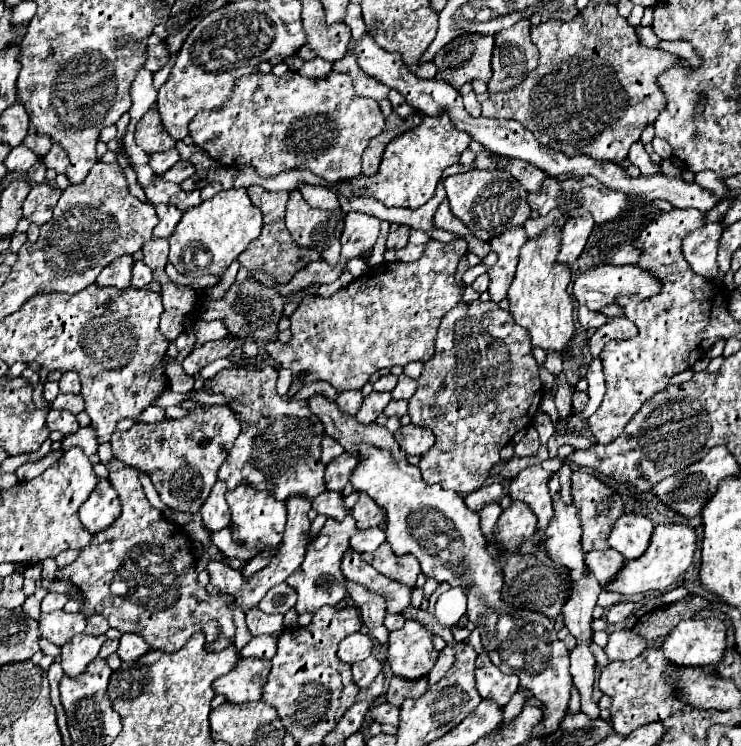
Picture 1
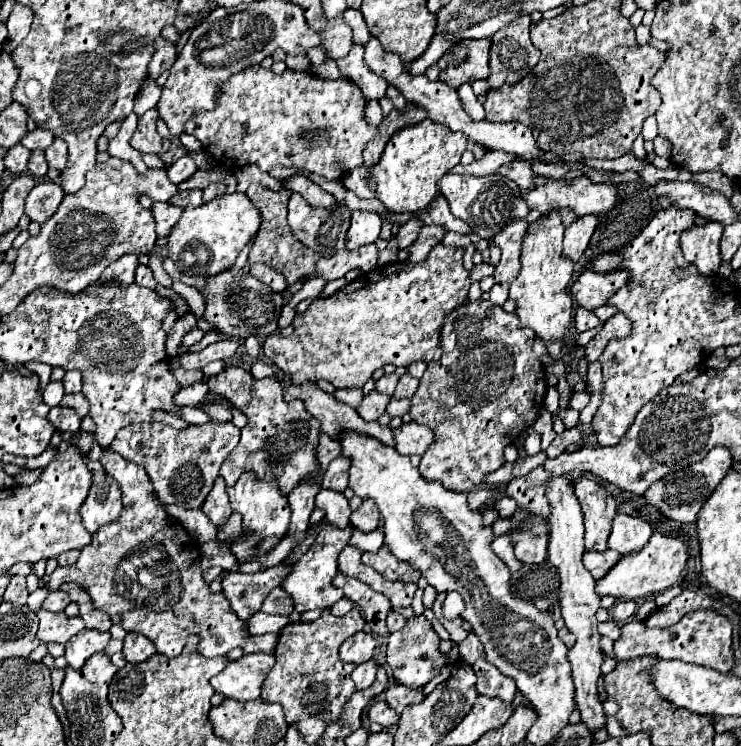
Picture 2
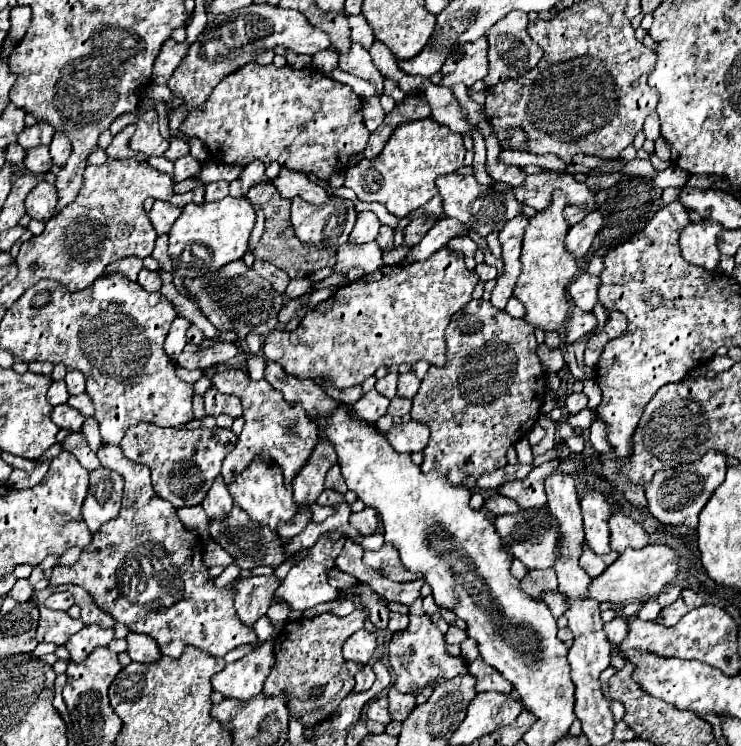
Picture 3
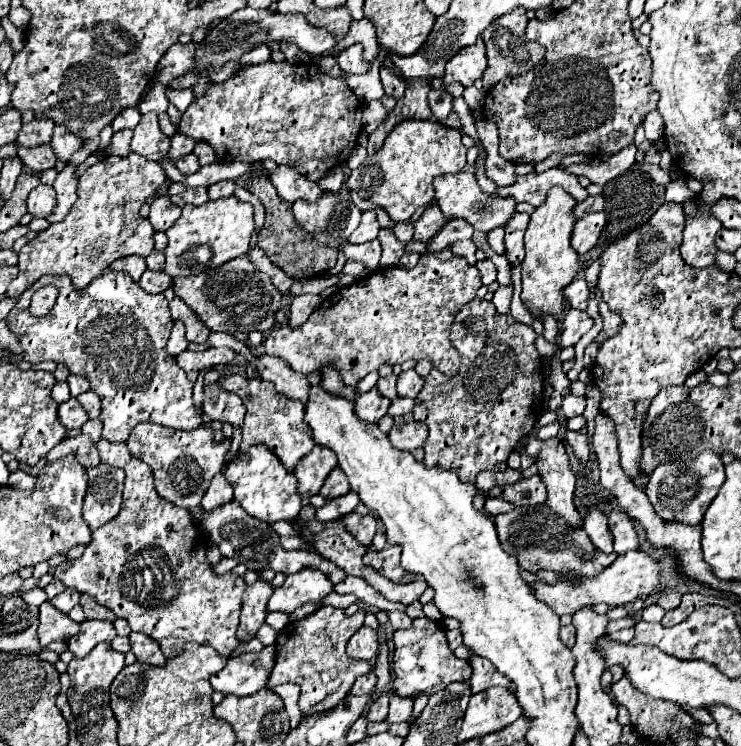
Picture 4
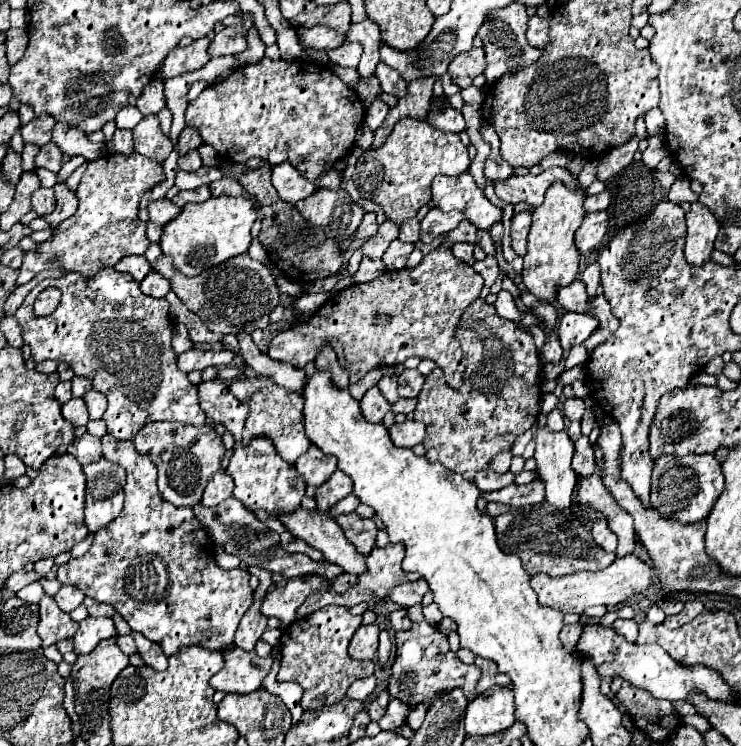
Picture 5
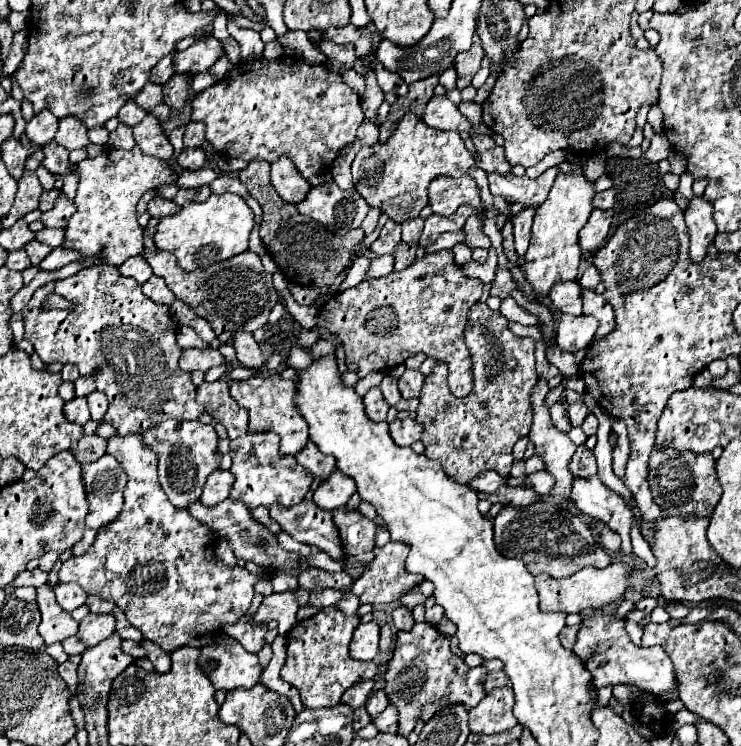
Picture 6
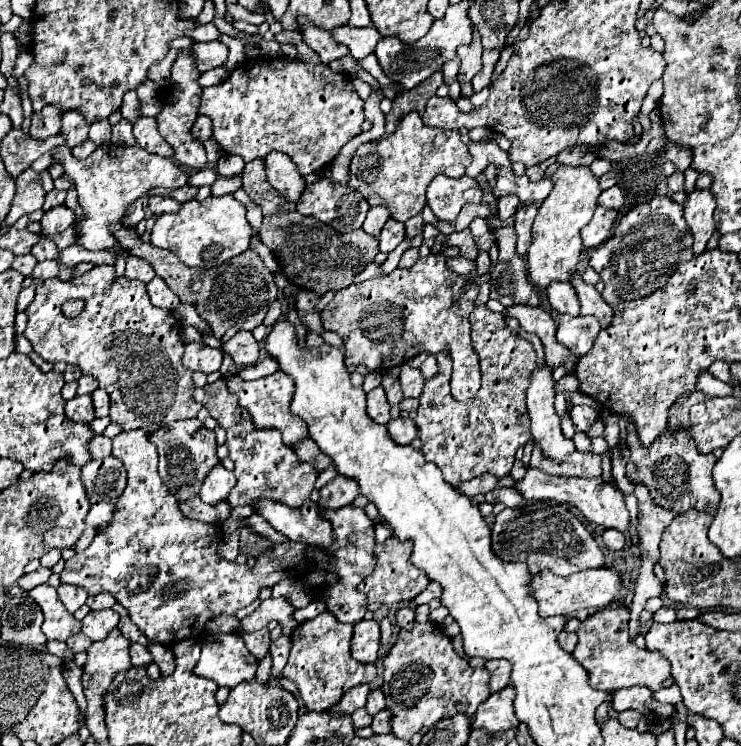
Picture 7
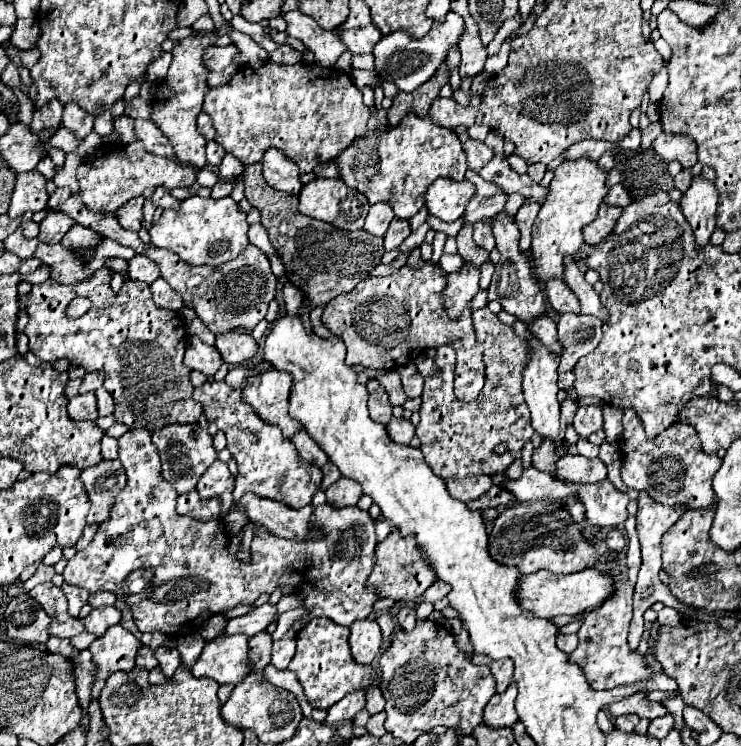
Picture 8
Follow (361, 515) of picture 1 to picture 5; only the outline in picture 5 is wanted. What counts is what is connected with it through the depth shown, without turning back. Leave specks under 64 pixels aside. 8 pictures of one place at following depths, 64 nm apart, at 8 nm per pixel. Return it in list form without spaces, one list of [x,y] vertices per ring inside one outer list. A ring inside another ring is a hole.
[[[352,512],[352,514],[346,514],[346,516],[338,516],[336,522],[338,522],[338,526],[344,530],[346,540],[348,540],[362,556],[368,556],[370,550],[374,548],[374,540],[376,540],[376,532],[378,532],[374,520],[360,518],[356,512]]]

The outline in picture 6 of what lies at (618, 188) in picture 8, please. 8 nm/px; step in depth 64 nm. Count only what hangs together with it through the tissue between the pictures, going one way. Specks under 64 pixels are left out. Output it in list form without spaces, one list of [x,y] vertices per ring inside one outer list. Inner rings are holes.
[[[614,188],[598,192],[594,198],[594,208],[614,208],[614,204],[616,204],[616,190]]]

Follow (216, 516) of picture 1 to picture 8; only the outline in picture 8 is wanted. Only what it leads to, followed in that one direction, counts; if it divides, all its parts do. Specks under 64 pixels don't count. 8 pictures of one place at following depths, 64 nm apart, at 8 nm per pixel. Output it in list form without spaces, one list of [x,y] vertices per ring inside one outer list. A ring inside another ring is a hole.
[[[216,460],[208,470],[202,480],[198,480],[198,492],[204,500],[208,498],[220,498],[222,492],[234,488],[234,476],[230,474],[226,462]]]

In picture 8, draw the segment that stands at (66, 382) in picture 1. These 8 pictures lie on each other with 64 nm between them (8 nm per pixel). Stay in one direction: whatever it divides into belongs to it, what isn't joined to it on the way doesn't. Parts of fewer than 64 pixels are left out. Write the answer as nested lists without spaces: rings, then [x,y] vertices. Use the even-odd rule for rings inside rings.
[[[88,372],[88,374],[84,376],[82,386],[80,386],[80,394],[94,392],[94,390],[98,390],[102,384],[104,384],[104,376],[102,376],[102,372]]]

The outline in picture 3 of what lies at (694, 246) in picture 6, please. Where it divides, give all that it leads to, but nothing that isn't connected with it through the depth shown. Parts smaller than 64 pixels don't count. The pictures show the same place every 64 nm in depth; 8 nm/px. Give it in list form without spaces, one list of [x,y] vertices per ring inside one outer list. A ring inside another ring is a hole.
[[[712,220],[690,222],[688,228],[682,230],[680,236],[680,250],[686,262],[694,266],[702,266],[706,270],[716,270],[720,252],[716,246],[716,234],[722,230],[720,224]]]

